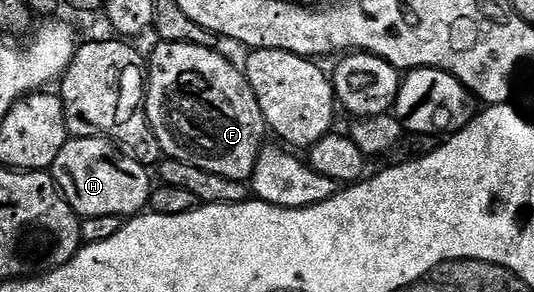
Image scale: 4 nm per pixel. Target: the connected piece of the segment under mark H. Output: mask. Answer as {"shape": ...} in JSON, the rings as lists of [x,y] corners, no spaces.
{"shape":[[[69,137],[68,143],[58,152],[50,171],[56,186],[60,189],[77,215],[90,216],[136,216],[149,205],[154,189],[154,178],[150,175],[149,167],[138,164],[129,154],[124,153],[114,142],[106,138],[74,138]]]}

